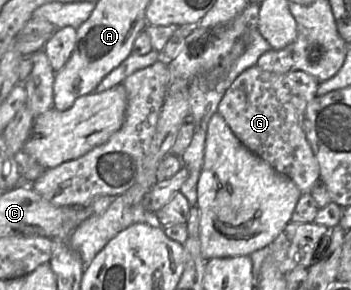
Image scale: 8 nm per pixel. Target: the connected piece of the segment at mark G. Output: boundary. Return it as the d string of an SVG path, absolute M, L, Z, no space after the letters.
M255 65L233 81L218 105L218 112L241 143L277 172L292 179L302 194L310 193L320 177L319 163L304 131L305 110L316 96L319 84L304 71L276 74Z

